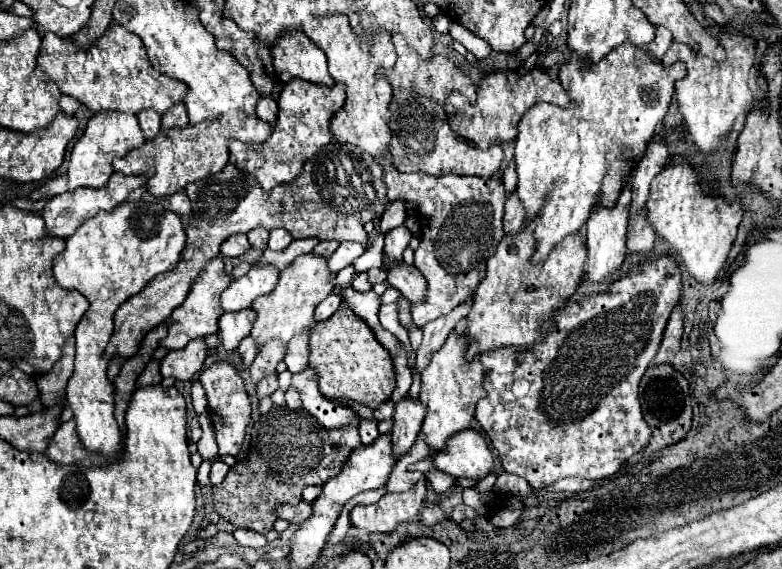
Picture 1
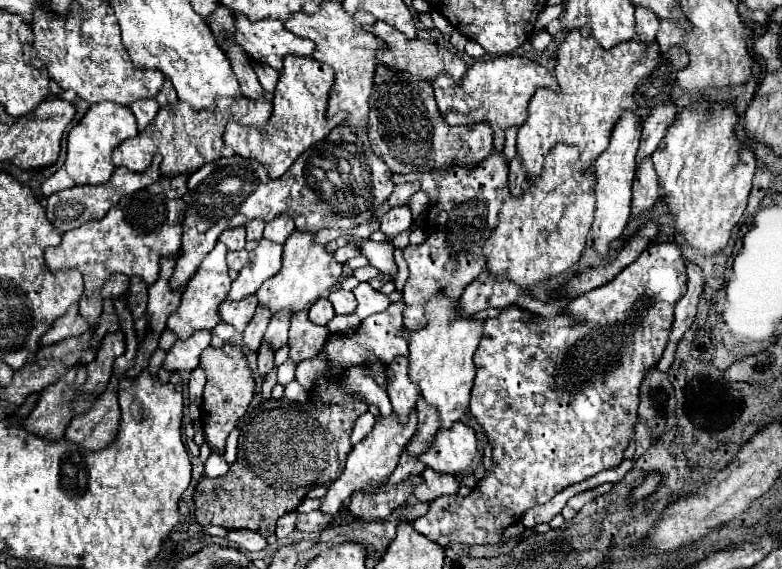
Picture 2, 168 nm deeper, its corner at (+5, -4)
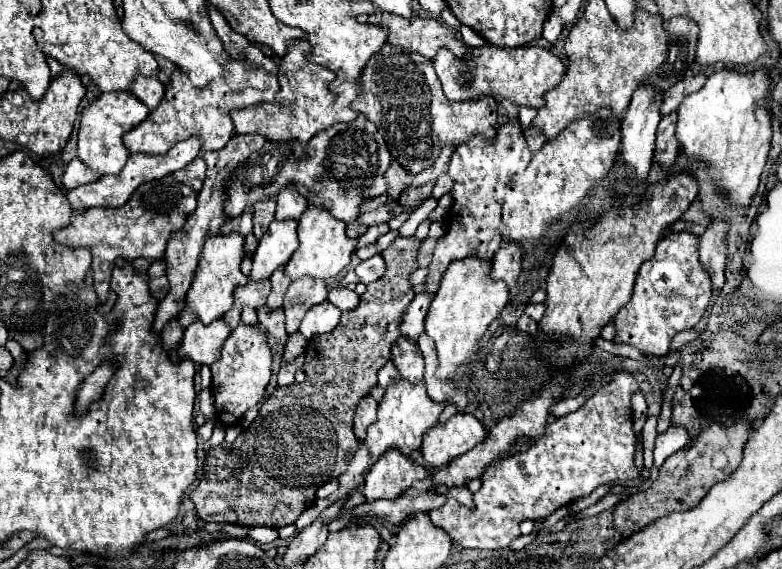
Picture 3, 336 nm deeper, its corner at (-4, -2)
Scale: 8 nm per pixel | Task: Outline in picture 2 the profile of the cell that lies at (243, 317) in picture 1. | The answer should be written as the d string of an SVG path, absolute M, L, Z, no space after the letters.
M254 294L250 298L244 298L242 302L230 302L224 300L220 304L220 318L228 324L232 324L238 332L244 332L244 328L248 326L248 322L252 320L254 312L256 312L258 300L254 298Z

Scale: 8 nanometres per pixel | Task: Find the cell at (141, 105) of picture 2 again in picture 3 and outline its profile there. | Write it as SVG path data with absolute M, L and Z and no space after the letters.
M137 76L135 82L131 84L131 92L149 108L155 110L159 106L159 102L165 96L165 86L157 80L157 78L145 78L145 76Z

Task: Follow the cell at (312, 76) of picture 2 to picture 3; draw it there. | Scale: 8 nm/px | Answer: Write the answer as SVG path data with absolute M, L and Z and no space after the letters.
M291 40L291 44L287 46L287 54L283 56L277 74L281 90L277 92L273 104L231 110L237 134L259 134L269 142L299 142L301 146L307 146L307 142L317 132L327 130L337 122L353 122L359 116L359 112L351 110L351 102L357 96L353 84L343 84L337 92L331 92L329 84L335 80L335 72L313 64L307 58L311 52L309 48L311 46L307 40Z

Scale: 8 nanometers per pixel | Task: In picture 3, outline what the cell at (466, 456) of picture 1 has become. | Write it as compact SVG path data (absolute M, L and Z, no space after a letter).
M455 414L445 424L429 428L423 436L421 454L431 466L447 466L453 458L469 452L487 436L481 422L471 414Z

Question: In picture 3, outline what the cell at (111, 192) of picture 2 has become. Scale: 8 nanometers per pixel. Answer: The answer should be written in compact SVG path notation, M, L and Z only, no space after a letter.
M195 138L175 144L167 154L159 154L159 156L131 154L125 168L117 176L101 176L99 180L91 182L91 184L83 184L83 186L77 186L75 190L69 190L67 202L71 204L73 212L89 210L89 208L121 208L129 200L129 196L135 192L137 186L151 182L151 180L161 180L163 176L167 176L179 168L185 168L197 156L199 156L199 140L195 140Z

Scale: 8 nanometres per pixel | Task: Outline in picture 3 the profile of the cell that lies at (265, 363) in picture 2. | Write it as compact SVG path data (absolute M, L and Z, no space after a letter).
M263 306L263 308L257 308L257 314L259 314L259 324L267 330L267 334L275 336L277 342L287 344L289 334L285 332L285 316L283 316L283 310L281 308L271 310L271 308Z

